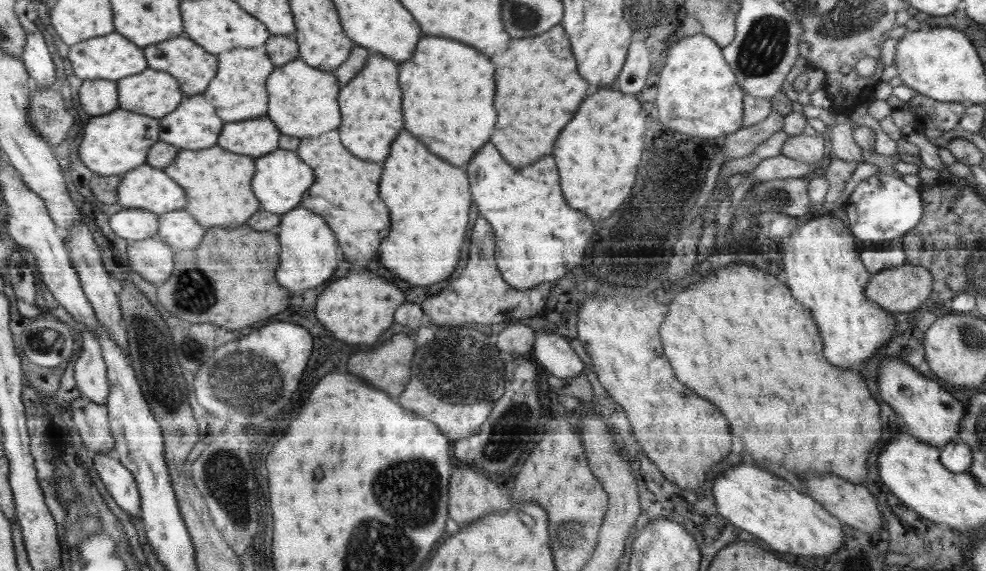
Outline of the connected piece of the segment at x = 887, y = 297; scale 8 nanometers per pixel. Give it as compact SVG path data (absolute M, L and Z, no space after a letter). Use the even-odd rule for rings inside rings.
M906 263L873 274L866 295L894 314L913 312L928 300L934 284L934 277L926 268Z

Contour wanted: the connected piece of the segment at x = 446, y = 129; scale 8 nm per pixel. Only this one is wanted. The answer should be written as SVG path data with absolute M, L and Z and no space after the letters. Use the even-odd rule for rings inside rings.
M421 36L413 58L402 62L400 67L400 84L412 86L404 88L404 122L408 124L408 130L418 136L418 140L424 140L431 152L436 152L436 156L448 160L450 164L460 167L468 164L476 150L488 142L490 128L496 124L498 114L492 106L496 92L494 72L494 64L471 45L448 37Z

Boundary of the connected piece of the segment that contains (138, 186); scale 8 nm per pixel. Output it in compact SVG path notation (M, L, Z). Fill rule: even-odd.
M149 162L127 173L119 188L124 208L147 208L160 215L184 209L189 201L183 185Z

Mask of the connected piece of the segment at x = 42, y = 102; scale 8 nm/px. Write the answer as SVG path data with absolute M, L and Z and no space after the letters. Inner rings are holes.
M58 88L37 91L31 96L31 121L35 129L42 133L52 146L58 146L68 138L68 132L76 124L76 118L68 112L66 100L58 92Z

